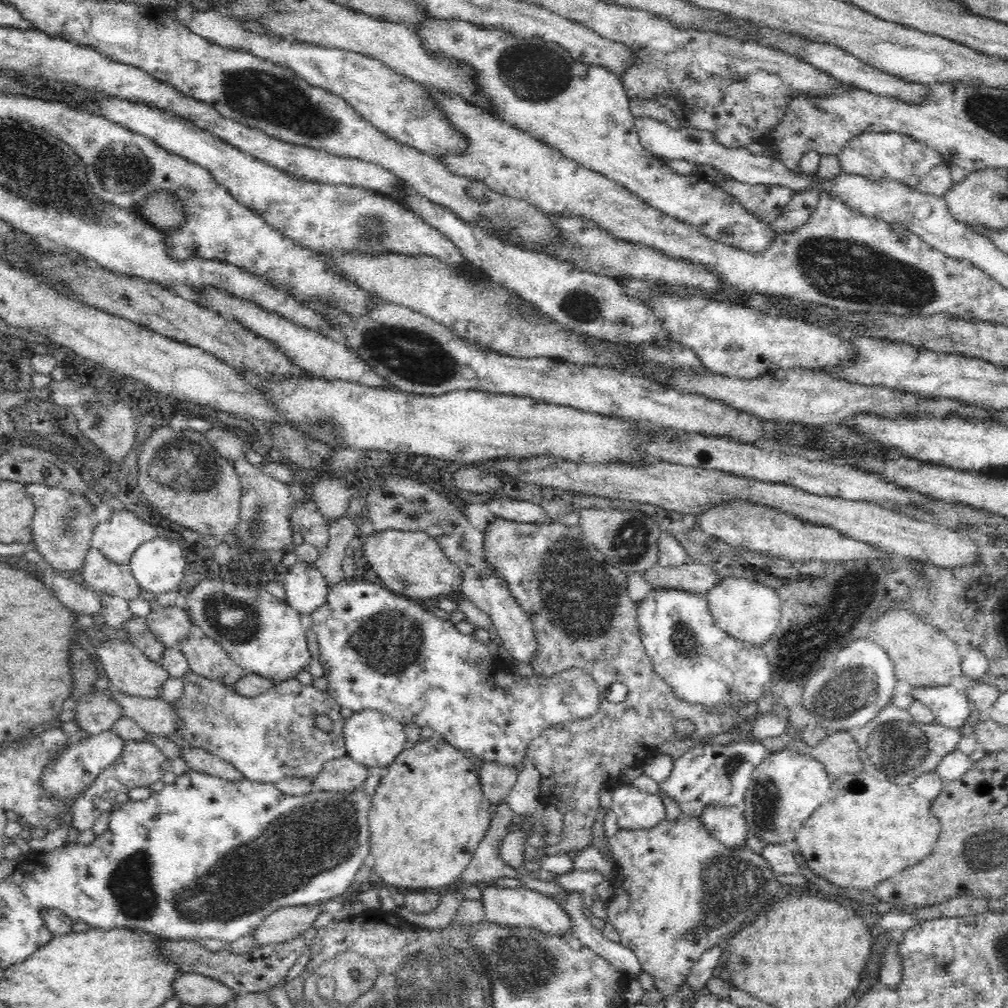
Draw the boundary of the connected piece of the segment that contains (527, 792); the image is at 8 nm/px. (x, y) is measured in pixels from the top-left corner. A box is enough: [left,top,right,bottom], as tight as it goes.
[507,759,541,814]

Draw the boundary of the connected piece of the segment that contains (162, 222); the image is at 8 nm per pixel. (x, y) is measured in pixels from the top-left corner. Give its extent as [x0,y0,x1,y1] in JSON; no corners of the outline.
[141,193,183,229]

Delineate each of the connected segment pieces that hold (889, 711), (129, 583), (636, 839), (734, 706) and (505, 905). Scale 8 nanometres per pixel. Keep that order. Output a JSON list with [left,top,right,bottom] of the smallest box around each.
[[852,705,962,785],[77,547,145,601],[607,814,781,1005],[637,589,774,716],[482,886,572,937]]

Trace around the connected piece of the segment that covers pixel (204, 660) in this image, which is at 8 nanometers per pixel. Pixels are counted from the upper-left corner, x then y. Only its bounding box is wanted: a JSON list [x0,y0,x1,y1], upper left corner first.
[178,633,246,687]

